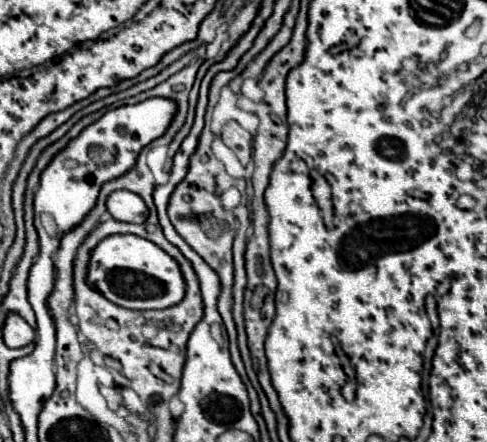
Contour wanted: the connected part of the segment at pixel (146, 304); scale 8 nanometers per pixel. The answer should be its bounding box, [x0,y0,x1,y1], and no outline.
[87,234,185,310]

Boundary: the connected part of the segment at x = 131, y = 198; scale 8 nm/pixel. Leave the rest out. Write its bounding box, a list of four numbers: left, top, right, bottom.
[107,190,149,224]

